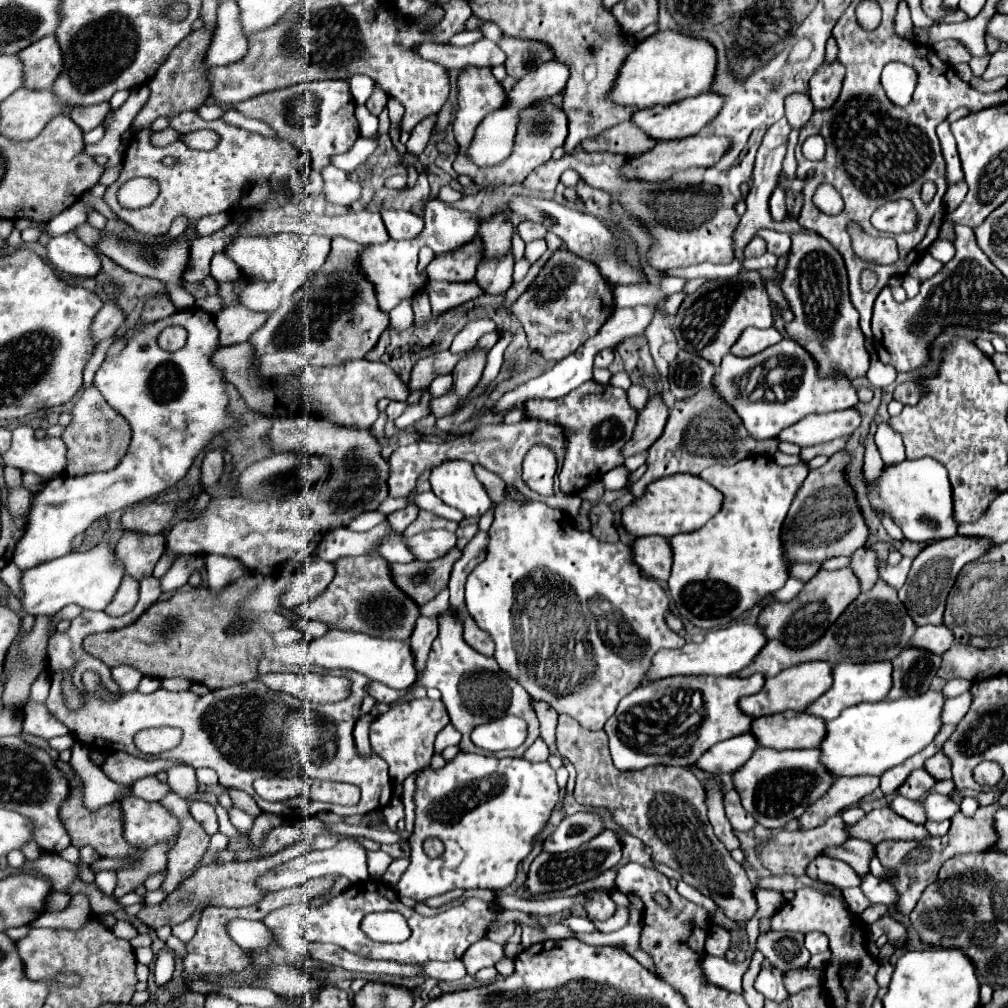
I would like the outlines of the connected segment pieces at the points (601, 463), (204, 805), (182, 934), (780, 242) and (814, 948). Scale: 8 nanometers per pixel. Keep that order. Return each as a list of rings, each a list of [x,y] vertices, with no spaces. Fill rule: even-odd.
[[[588,380],[580,388],[568,392],[562,398],[528,400],[526,408],[528,408],[528,418],[556,422],[566,428],[564,432],[568,446],[566,446],[564,470],[560,478],[566,494],[580,492],[588,484],[600,480],[608,470],[624,464],[622,448],[632,438],[636,426],[636,410],[628,404],[626,390]]]
[[[202,800],[190,802],[190,814],[202,824],[202,828],[204,828],[210,836],[218,832],[218,818],[216,818],[214,808],[212,808],[208,802],[202,802]]]
[[[198,909],[188,920],[172,927],[172,935],[180,939],[182,942],[187,942],[196,933],[198,920],[202,914],[202,909]]]
[[[760,230],[760,236],[764,236],[764,240],[768,242],[770,254],[774,256],[784,256],[790,250],[790,236],[782,234],[782,232],[774,232],[774,230]]]
[[[810,932],[806,934],[806,948],[810,950],[810,954],[820,954],[828,950],[828,938],[820,932]]]

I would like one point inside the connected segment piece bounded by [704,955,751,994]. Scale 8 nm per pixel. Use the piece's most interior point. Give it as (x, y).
(719, 970)

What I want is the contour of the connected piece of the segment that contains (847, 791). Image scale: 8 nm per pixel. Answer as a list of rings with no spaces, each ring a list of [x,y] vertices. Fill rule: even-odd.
[[[854,776],[854,778],[838,778],[828,794],[814,802],[804,816],[800,818],[802,828],[822,826],[830,816],[840,814],[844,808],[858,804],[864,796],[872,794],[880,784],[878,776]]]

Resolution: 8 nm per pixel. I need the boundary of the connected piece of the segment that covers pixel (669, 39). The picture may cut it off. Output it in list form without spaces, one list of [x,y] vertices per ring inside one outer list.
[[[660,30],[642,40],[624,60],[610,98],[616,104],[634,104],[652,108],[656,104],[672,104],[688,96],[708,92],[716,76],[716,48],[706,38],[688,36],[680,30]]]

